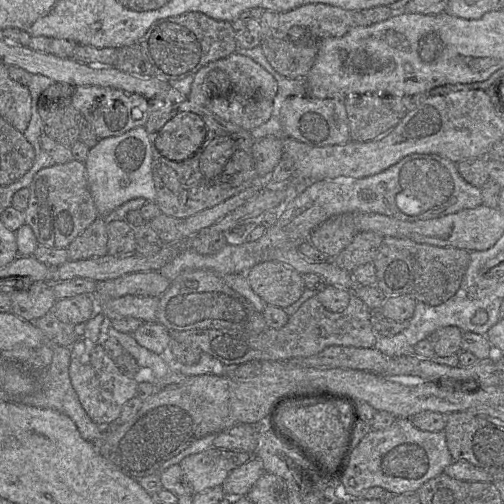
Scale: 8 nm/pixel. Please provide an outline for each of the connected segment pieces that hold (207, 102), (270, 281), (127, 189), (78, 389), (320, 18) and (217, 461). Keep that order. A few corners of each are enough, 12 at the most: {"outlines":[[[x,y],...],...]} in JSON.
{"outlines":[[[234,52],[200,68],[188,97],[251,131],[277,81]],[[276,261],[246,273],[267,304],[285,308],[305,290],[302,275]],[[145,127],[102,138],[85,161],[98,215],[156,202]],[[101,343],[70,349],[70,381],[96,424],[114,425],[140,378]],[[324,3],[265,10],[260,46],[279,74],[306,78],[322,42],[355,26]],[[210,448],[179,466],[198,494],[221,487],[229,473],[253,457]]]}

